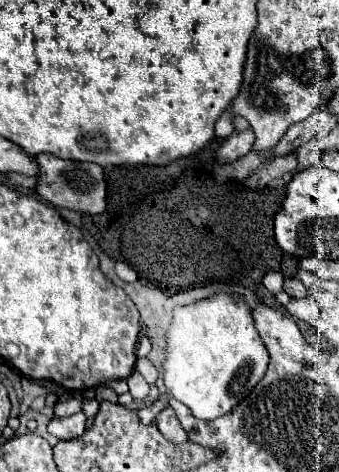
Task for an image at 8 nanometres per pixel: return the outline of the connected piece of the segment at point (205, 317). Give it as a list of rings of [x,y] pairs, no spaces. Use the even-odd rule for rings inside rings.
[[[216,293],[208,299],[200,299],[190,305],[176,307],[166,337],[168,337],[168,349],[164,363],[164,385],[168,387],[174,399],[188,405],[194,417],[204,421],[222,417],[232,407],[236,407],[264,377],[270,361],[268,347],[264,345],[264,341],[260,341],[260,335],[256,333],[252,321],[252,309],[246,305],[242,297],[232,297],[228,293]]]

